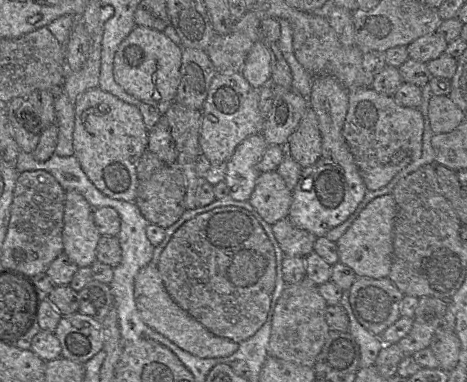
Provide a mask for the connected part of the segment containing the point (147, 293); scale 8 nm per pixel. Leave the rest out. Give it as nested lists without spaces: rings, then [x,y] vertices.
[[[147,264],[137,274],[134,300],[142,321],[182,350],[200,358],[223,358],[232,355],[239,343],[210,333],[203,325],[182,310],[168,294],[157,264]]]

